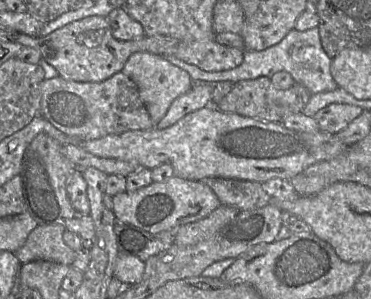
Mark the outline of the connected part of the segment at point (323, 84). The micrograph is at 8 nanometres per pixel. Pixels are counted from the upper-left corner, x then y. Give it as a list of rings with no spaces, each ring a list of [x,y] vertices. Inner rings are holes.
[[[318,27],[306,31],[298,31],[293,28],[278,44],[270,48],[259,52],[247,50],[243,52],[243,62],[239,66],[226,71],[213,72],[204,71],[173,55],[163,57],[171,64],[186,71],[192,81],[230,81],[234,84],[241,80],[256,79],[258,77],[271,78],[277,72],[286,71],[293,77],[295,83],[304,86],[311,94],[330,92],[338,88],[330,72],[332,59],[322,48]]]

